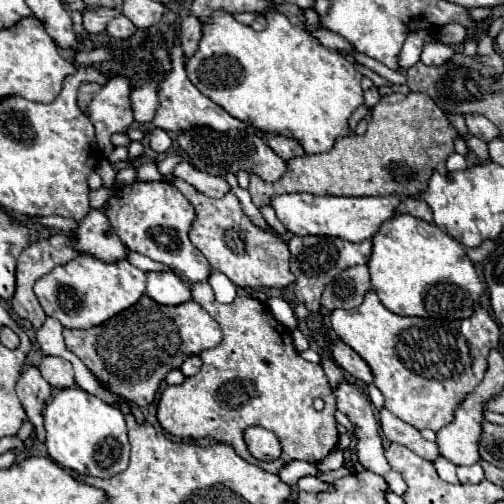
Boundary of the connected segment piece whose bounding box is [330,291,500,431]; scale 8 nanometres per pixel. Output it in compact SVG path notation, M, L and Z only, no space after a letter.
M368 291L364 297L364 303L356 309L332 311L330 323L334 333L370 365L374 373L374 385L382 391L386 409L416 429L428 427L432 431L440 431L444 425L452 423L452 417L456 409L460 407L460 403L484 379L484 373L488 369L488 361L486 361L488 351L498 347L500 343L498 323L486 307L478 307L472 313L472 317L462 321L400 317L388 311L374 291Z

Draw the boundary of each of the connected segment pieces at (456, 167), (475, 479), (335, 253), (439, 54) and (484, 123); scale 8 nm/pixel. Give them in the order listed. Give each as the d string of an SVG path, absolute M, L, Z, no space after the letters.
M454 153L454 155L450 155L450 157L448 157L446 167L448 167L448 171L450 171L450 173L456 173L456 171L464 171L464 169L468 167L468 163L466 163L466 159L464 159L462 155Z
M480 463L468 465L468 467L458 467L456 471L460 483L480 483L484 479L484 469Z
M292 237L288 241L290 253L292 253L292 261L290 261L290 269L296 277L296 285L294 285L294 293L298 297L300 303L304 303L312 313L320 315L320 295L324 291L324 287L336 277L340 275L344 269L352 267L352 265L362 265L370 259L372 255L372 241L360 241L360 243L352 243L352 241L344 241L344 239L336 239L336 237Z
M432 41L432 43L424 45L420 61L426 65L444 65L446 61L450 61L454 57L454 53L456 53L454 47L440 43L440 41Z
M466 115L466 125L468 125L468 131L474 135L474 137L478 137L478 139L482 139L482 141L492 141L492 139L496 139L498 135L500 135L500 131L496 129L496 125L494 123L490 123L486 117L482 117L482 115Z

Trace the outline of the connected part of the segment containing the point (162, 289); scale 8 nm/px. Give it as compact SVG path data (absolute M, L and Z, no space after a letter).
M170 271L148 273L146 293L160 305L180 305L192 299L188 283Z

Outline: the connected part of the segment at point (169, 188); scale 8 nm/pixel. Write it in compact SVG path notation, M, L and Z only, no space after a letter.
M136 181L134 185L120 189L100 211L108 215L114 233L122 239L124 245L128 245L130 251L142 253L154 261L178 269L192 283L208 279L210 265L188 237L196 219L196 211L172 183Z

